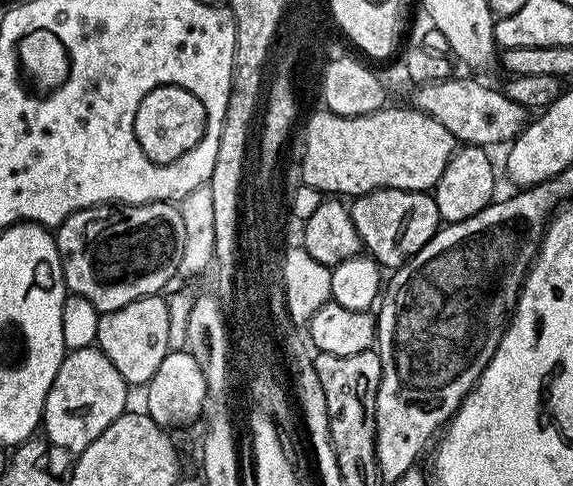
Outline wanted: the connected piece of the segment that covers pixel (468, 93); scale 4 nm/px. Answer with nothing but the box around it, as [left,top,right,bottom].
[414,80,529,146]

